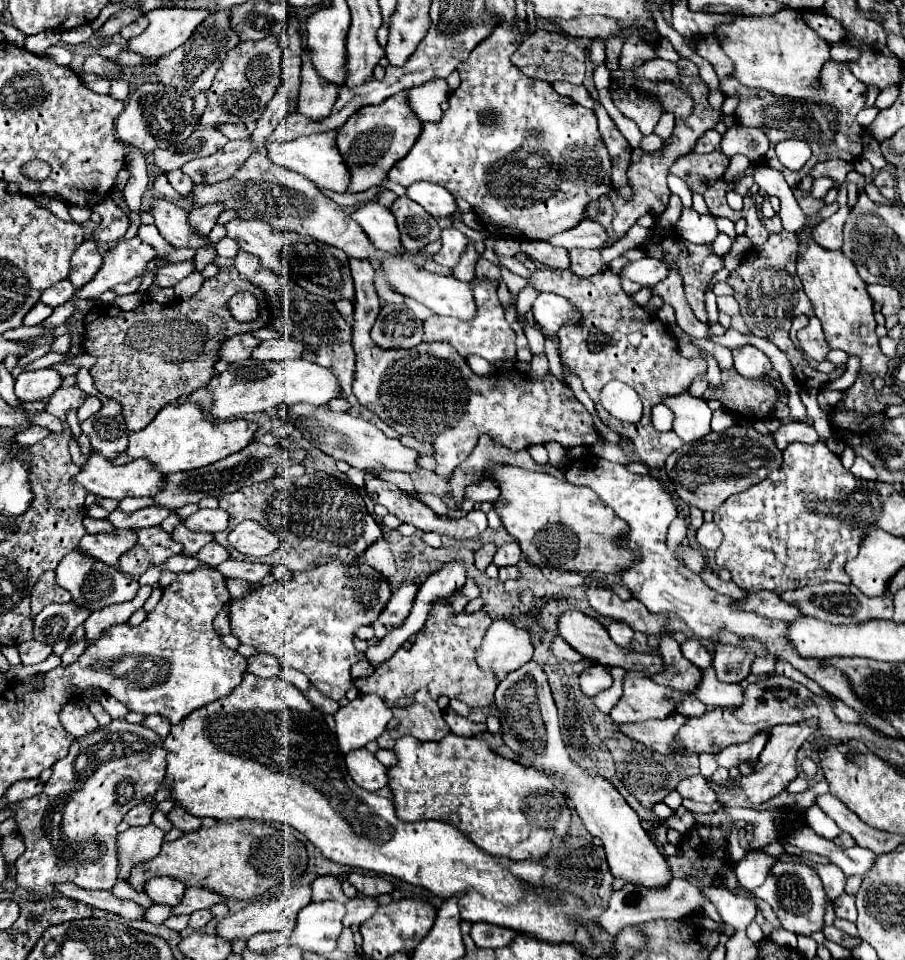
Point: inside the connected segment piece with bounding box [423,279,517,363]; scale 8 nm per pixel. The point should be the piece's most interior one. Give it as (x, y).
(489, 336)

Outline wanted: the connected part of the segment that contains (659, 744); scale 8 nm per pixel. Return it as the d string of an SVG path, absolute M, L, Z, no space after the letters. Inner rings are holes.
M675 713L667 719L649 719L645 723L619 725L619 729L625 735L631 735L631 739L641 741L645 747L649 747L657 753L673 753L673 751L683 749L681 743L677 747L673 747L675 735L679 733L679 727L683 727L683 723L687 723L687 717Z

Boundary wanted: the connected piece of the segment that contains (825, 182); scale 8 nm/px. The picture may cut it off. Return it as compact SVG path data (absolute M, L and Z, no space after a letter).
M821 177L821 179L815 179L813 181L813 187L811 187L811 195L815 195L817 199L823 199L825 193L833 187L833 181L829 177Z

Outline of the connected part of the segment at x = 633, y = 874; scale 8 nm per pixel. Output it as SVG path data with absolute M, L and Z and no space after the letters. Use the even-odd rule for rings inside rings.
M529 661L501 679L495 691L495 707L499 711L503 743L521 757L523 765L545 771L563 787L587 831L603 841L611 873L645 887L663 887L671 877L669 865L647 831L641 827L641 819L637 817L637 813L625 803L621 793L605 777L577 765L571 759L561 737L557 707L553 703L543 669L535 661Z

